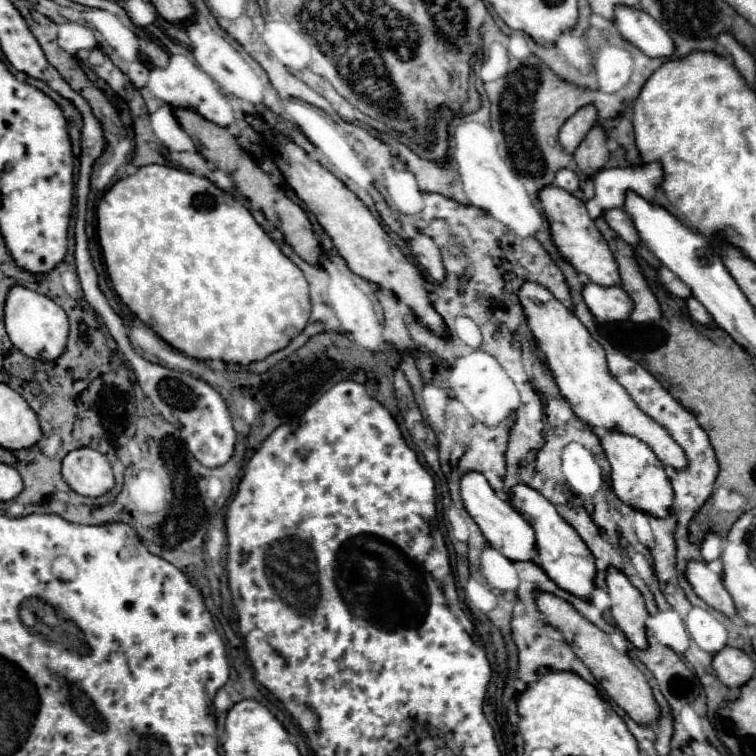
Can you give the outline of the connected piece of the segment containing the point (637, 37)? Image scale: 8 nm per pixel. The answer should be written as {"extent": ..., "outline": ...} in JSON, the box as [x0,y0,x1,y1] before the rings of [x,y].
{"extent":[614,6,676,58],"outline":[[[618,6],[614,26],[624,40],[634,44],[650,58],[670,58],[676,50],[670,34],[644,10]]]}

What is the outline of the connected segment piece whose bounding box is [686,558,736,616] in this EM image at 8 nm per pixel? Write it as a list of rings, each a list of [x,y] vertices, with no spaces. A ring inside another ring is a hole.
[[[721,558],[712,562],[698,562],[698,560],[688,560],[686,564],[686,580],[694,588],[694,592],[712,608],[726,616],[734,616],[736,608],[722,586],[723,565]]]

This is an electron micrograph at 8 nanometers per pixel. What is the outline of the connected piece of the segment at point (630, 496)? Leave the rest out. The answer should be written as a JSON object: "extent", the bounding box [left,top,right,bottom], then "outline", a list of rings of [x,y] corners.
{"extent":[600,428,674,518],"outline":[[[616,428],[600,434],[600,446],[606,454],[606,460],[610,462],[610,468],[612,468],[610,478],[612,478],[612,490],[616,492],[616,496],[624,504],[628,504],[640,512],[646,512],[646,514],[652,514],[658,518],[668,516],[674,492],[672,492],[670,480],[664,472],[664,466],[654,456],[654,452],[644,442],[640,442],[638,438],[624,434]]]}

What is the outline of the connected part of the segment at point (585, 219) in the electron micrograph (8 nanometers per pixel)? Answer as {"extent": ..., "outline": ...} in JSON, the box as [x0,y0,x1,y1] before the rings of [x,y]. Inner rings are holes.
{"extent":[540,186,620,286],"outline":[[[546,186],[540,190],[540,204],[542,204],[544,214],[548,218],[550,236],[552,236],[556,250],[560,252],[560,258],[570,262],[578,274],[588,276],[592,282],[596,282],[600,286],[620,284],[618,264],[616,264],[606,240],[596,230],[594,220],[588,216],[584,202],[574,198],[570,192],[566,192],[558,186]]]}

